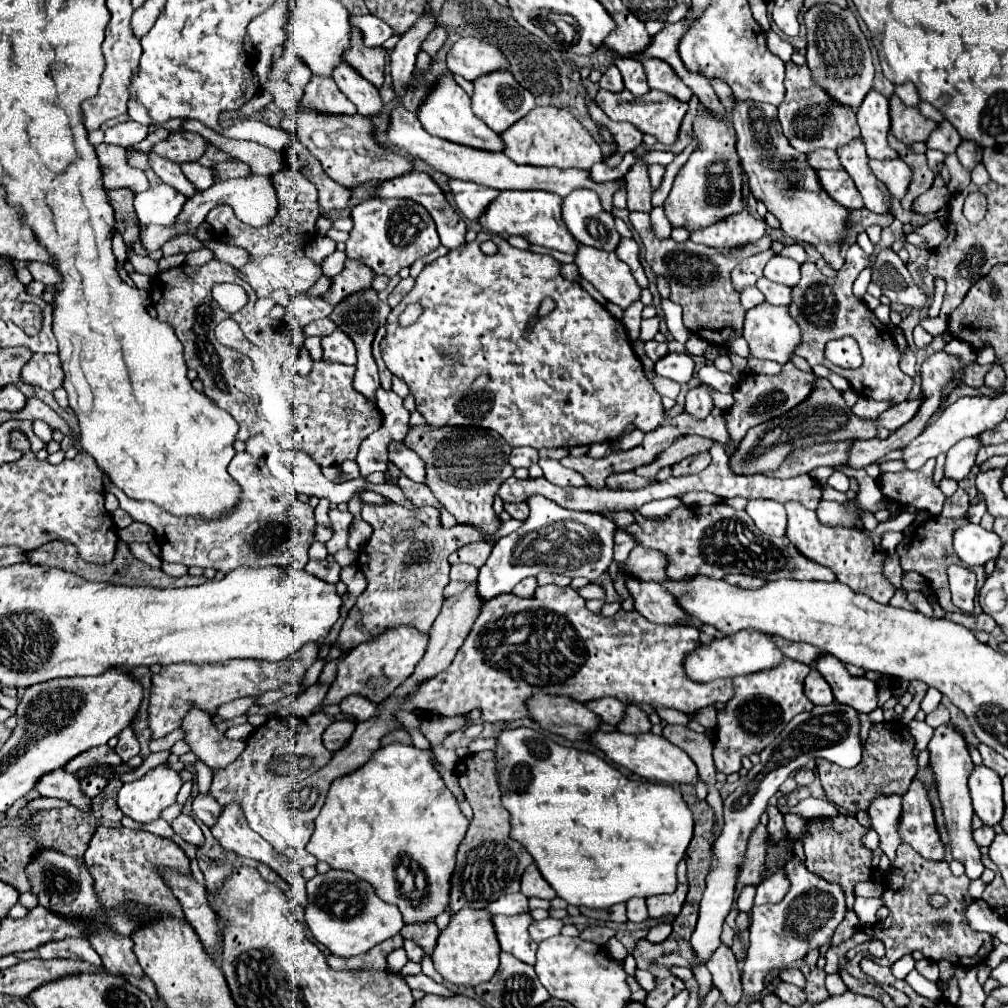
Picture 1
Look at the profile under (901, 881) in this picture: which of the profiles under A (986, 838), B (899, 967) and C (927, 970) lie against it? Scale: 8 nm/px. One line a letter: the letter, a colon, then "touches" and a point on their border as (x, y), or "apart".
A: apart
B: touches (901, 957)
C: touches (930, 959)

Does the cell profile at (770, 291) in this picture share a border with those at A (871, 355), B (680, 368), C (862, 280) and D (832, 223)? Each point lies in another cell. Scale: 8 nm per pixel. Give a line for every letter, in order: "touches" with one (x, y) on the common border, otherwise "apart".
A: touches (791, 296)
B: apart
C: apart
D: apart

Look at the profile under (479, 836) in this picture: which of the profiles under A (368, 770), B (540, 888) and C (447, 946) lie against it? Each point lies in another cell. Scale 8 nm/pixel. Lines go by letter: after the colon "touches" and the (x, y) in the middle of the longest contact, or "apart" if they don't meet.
A: touches (455, 864)
B: touches (522, 875)
C: touches (470, 907)

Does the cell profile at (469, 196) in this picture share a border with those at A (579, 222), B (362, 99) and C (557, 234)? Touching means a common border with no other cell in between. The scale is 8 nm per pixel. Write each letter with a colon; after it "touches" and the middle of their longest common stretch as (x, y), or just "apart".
A: apart
B: apart
C: touches (487, 206)

